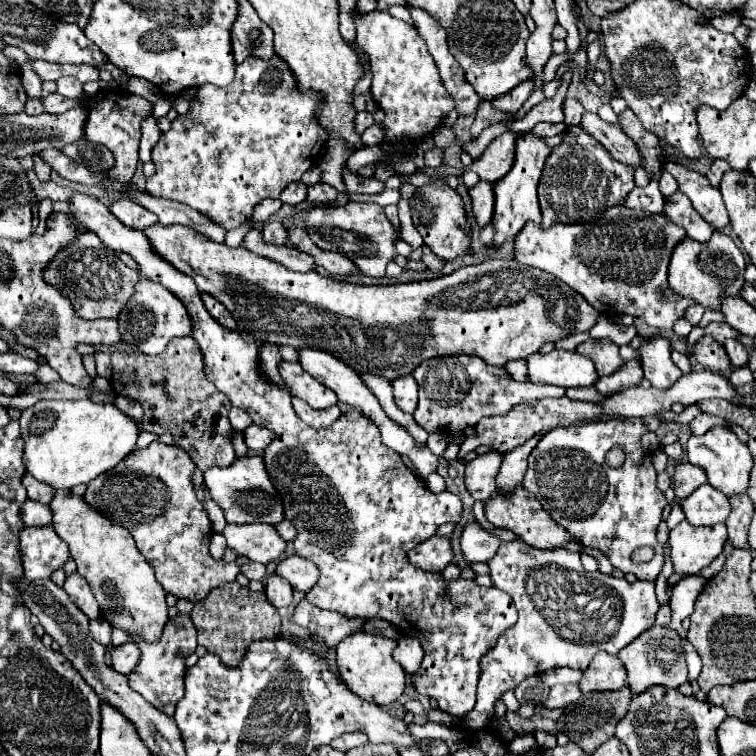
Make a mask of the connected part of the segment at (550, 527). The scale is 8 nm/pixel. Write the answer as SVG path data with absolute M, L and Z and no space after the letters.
M519 486L513 492L513 496L493 496L493 498L489 498L487 506L485 506L485 516L493 526L507 528L507 530L515 532L529 546L535 546L535 548L541 548L541 550L559 548L559 546L569 544L569 542L579 544L577 540L573 540L573 536L569 536L569 532L565 532L565 530L561 530L561 526L557 526L557 522L543 510L539 500L531 492L527 492L523 486Z

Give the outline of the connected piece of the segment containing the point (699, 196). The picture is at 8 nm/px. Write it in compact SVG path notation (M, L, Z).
M665 158L665 172L673 174L679 182L679 190L693 202L693 208L717 230L725 228L729 224L727 208L723 204L721 192L709 184L709 180L703 174L697 174L695 170L689 170L681 166L679 162L673 162Z

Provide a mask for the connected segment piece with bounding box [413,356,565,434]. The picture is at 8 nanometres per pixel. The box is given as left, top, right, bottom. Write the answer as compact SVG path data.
M445 356L421 362L413 378L419 384L419 406L413 412L419 426L427 432L461 434L465 426L475 426L481 416L505 414L511 406L543 396L563 396L565 388L545 384L519 384L505 368L493 368L479 356Z

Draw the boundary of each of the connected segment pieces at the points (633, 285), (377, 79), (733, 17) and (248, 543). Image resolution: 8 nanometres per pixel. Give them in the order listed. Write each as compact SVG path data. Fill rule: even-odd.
M613 206L607 210L607 222L601 224L551 224L543 230L539 224L529 222L515 236L513 246L515 260L551 272L603 316L631 314L649 326L671 330L675 320L685 314L685 308L695 304L677 296L667 284L669 256L685 236L685 230L665 214Z
M357 8L351 10L351 18L357 28L357 44L369 54L373 62L373 102L385 112L383 118L383 146L387 158L405 158L413 154L419 142L429 138L435 128L441 126L443 118L453 110L453 98L441 84L441 76L429 50L413 24L393 18L387 12L373 10L361 14Z
M721 14L721 16L711 18L711 22L713 22L713 26L719 28L721 32L733 34L735 28L741 24L741 16L739 16L739 14Z
M227 524L225 538L227 546L233 548L237 554L261 564L277 560L287 546L287 542L277 534L277 530L271 524Z

